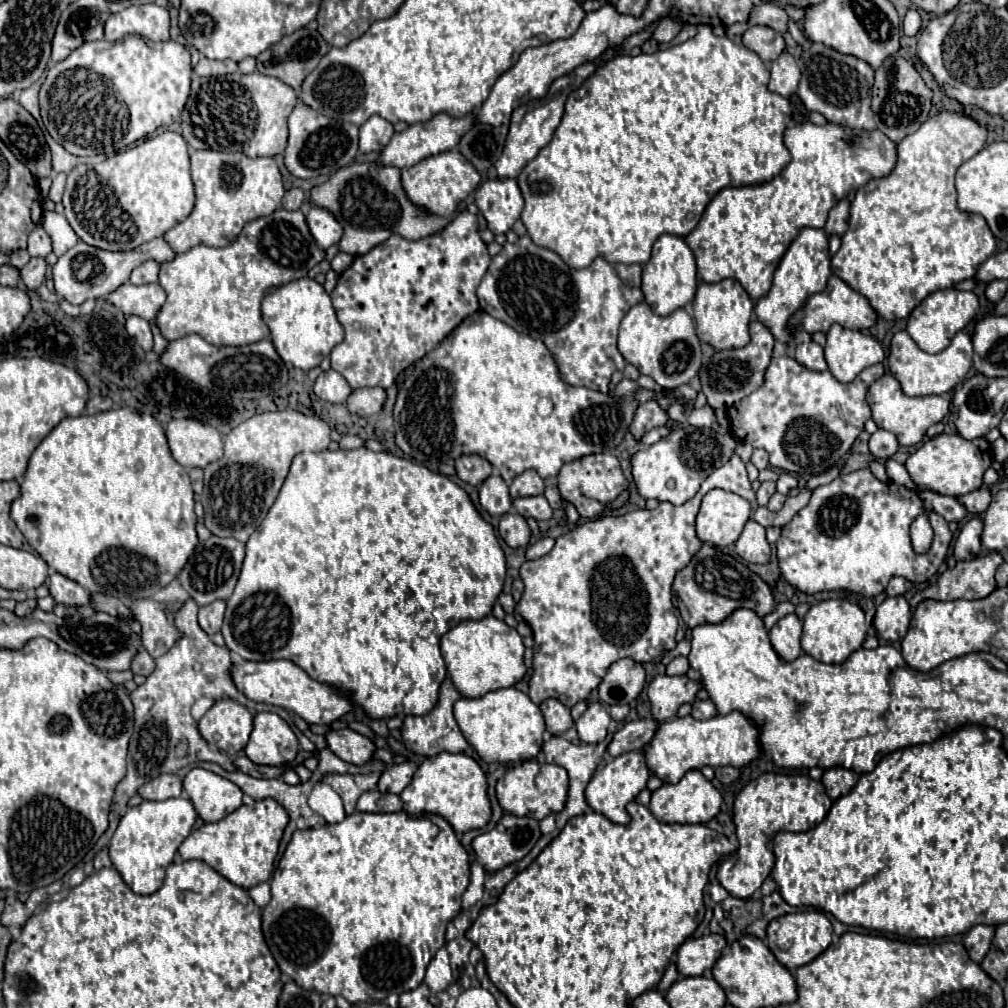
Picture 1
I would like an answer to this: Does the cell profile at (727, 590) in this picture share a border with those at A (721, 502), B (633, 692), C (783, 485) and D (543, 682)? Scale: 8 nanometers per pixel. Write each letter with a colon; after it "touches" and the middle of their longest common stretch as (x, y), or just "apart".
A: touches (712, 544)
B: apart
C: apart
D: touches (684, 567)

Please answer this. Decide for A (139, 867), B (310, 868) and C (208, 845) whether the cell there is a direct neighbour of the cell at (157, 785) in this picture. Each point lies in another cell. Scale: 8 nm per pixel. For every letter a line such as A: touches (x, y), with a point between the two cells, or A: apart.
A: touches (163, 800)
B: apart
C: apart

